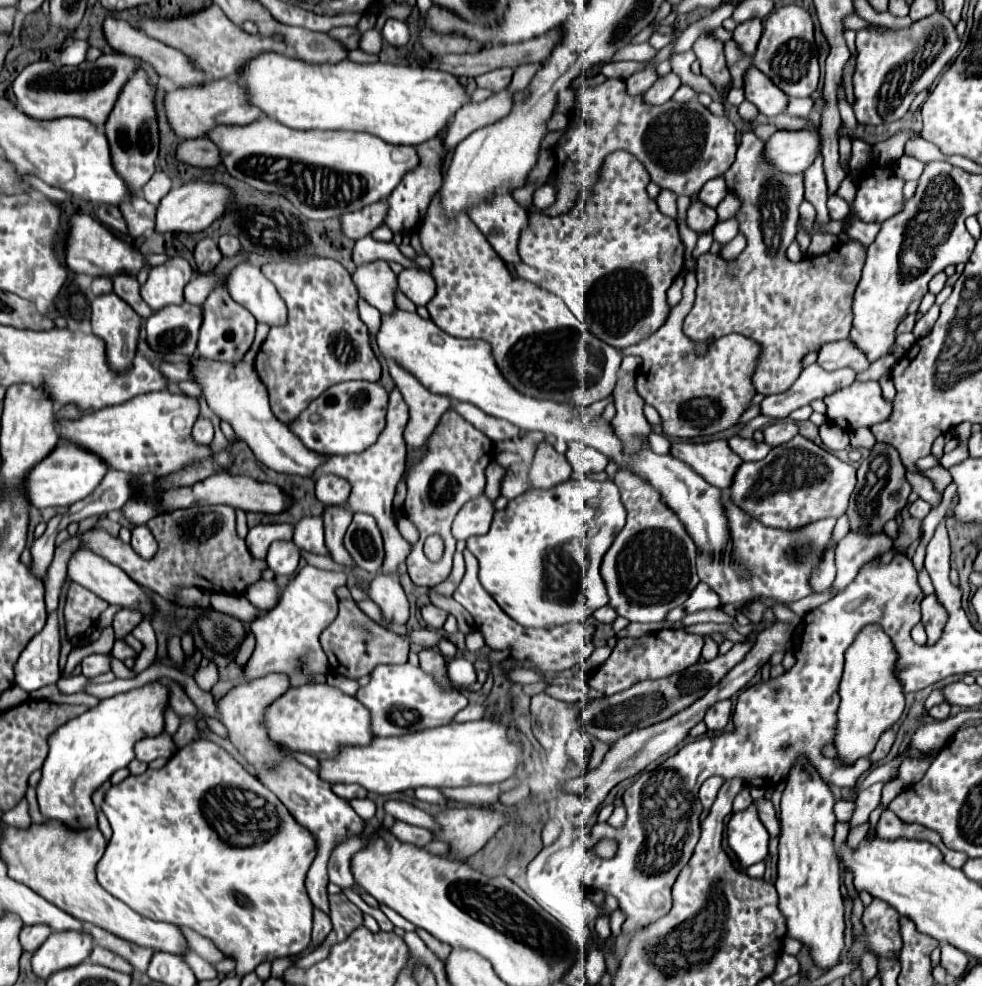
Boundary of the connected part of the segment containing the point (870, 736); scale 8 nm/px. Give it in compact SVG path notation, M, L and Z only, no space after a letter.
M867 624L861 628L853 644L845 652L845 672L839 684L839 728L835 736L837 756L851 764L861 756L869 756L877 744L877 738L891 728L905 710L903 684L897 676L899 654L891 638L879 628L879 624Z

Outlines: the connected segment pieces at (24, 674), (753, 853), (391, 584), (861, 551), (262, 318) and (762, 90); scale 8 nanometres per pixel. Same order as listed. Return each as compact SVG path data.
M51 612L45 628L31 638L15 664L15 684L27 692L55 684L59 672L61 634L57 612Z
M751 804L741 812L733 812L727 824L727 842L745 868L767 858L769 834L759 820L757 804Z
M379 572L369 586L369 598L379 604L383 616L391 622L405 624L409 618L409 602L397 574Z
M849 532L837 546L837 552L835 552L837 576L829 590L837 594L843 592L865 562L873 560L877 554L887 552L891 546L893 546L893 540L883 532L879 536L859 536Z
M249 262L237 264L227 276L227 290L237 304L245 306L257 318L257 322L269 326L287 322L285 302L259 266Z
M749 66L743 74L745 82L745 98L757 106L757 110L765 116L775 116L785 112L787 96L779 90L769 76L763 76L755 66Z

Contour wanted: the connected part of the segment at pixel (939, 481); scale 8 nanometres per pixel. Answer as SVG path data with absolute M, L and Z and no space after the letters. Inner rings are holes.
M935 466L933 470L925 470L923 474L925 474L925 476L929 476L929 478L933 480L935 488L937 488L939 492L943 492L943 490L945 490L945 486L951 482L951 476L949 476L949 472L947 472L943 466Z

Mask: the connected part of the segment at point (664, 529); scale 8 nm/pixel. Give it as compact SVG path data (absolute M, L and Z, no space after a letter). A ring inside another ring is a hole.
M623 470L617 472L613 482L619 486L621 502L627 510L627 524L601 562L609 606L629 622L663 622L699 584L695 544L681 520L661 504L659 494L649 484Z

